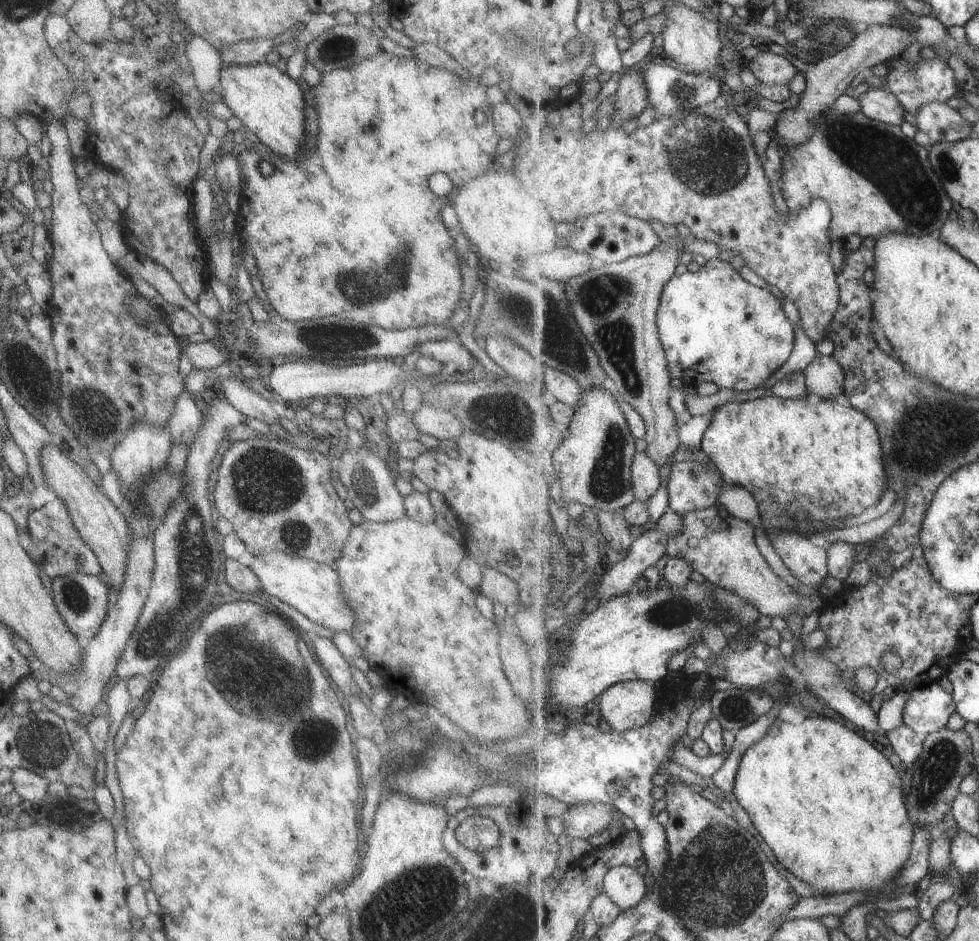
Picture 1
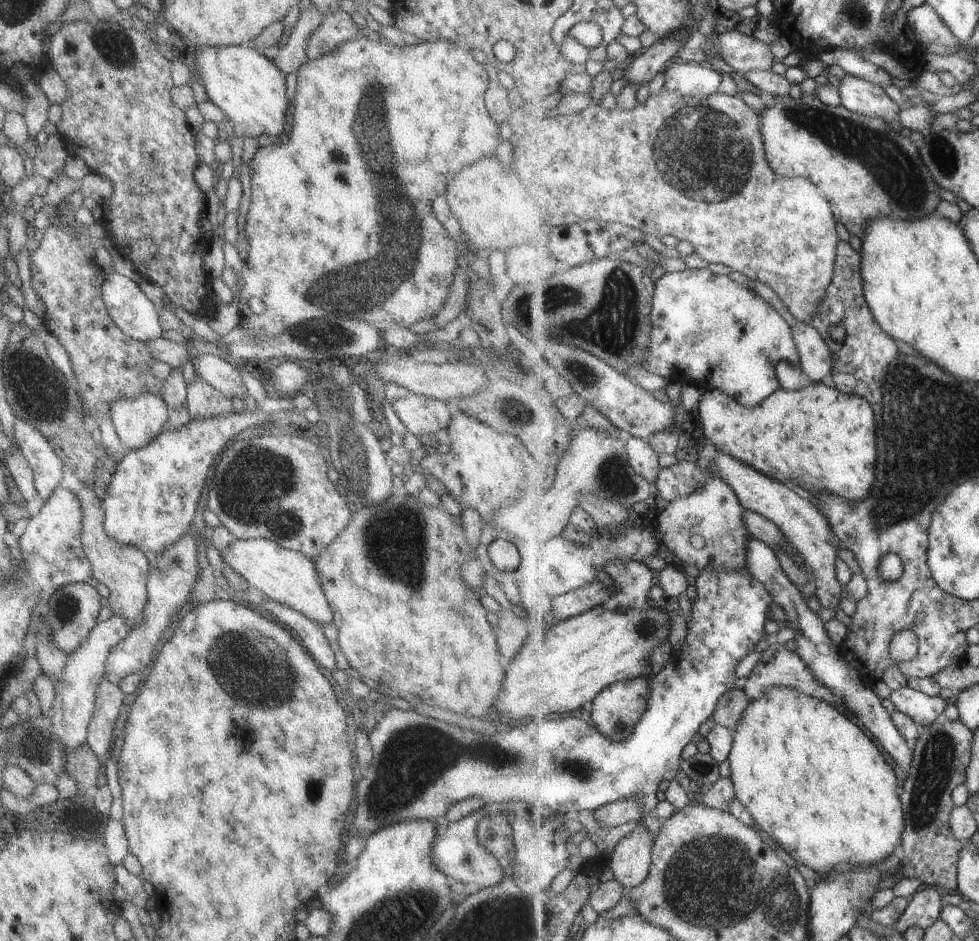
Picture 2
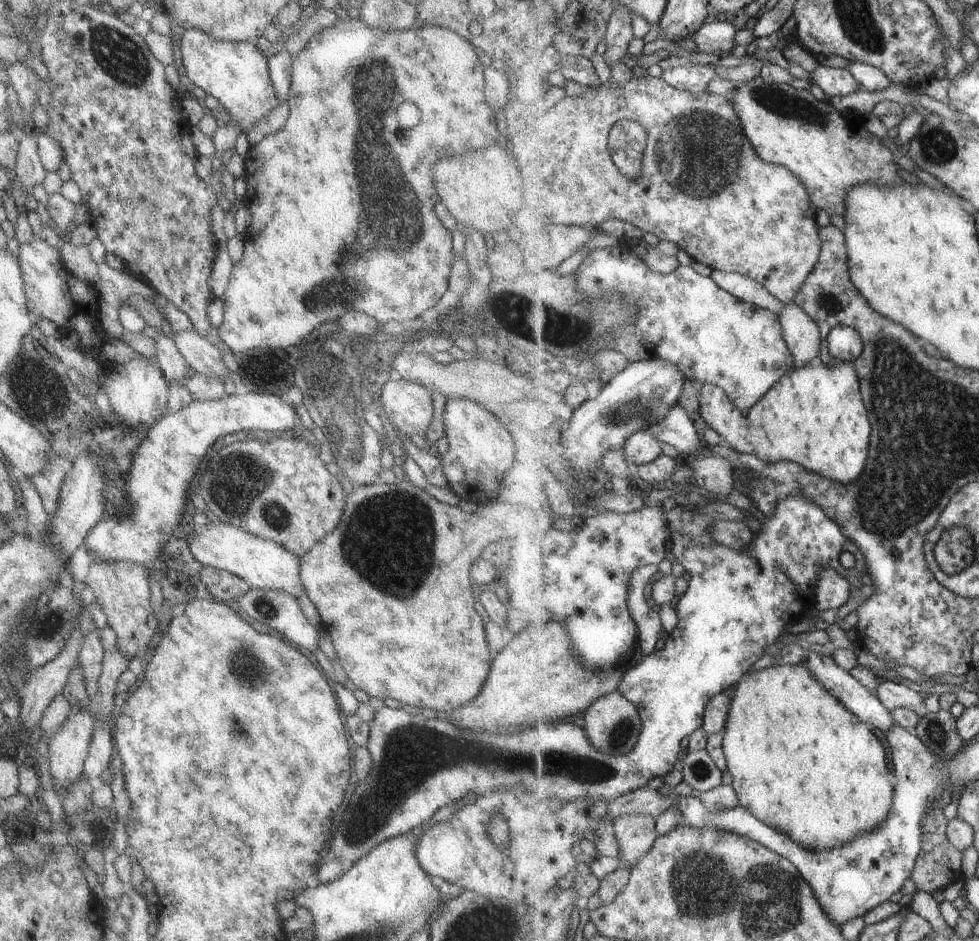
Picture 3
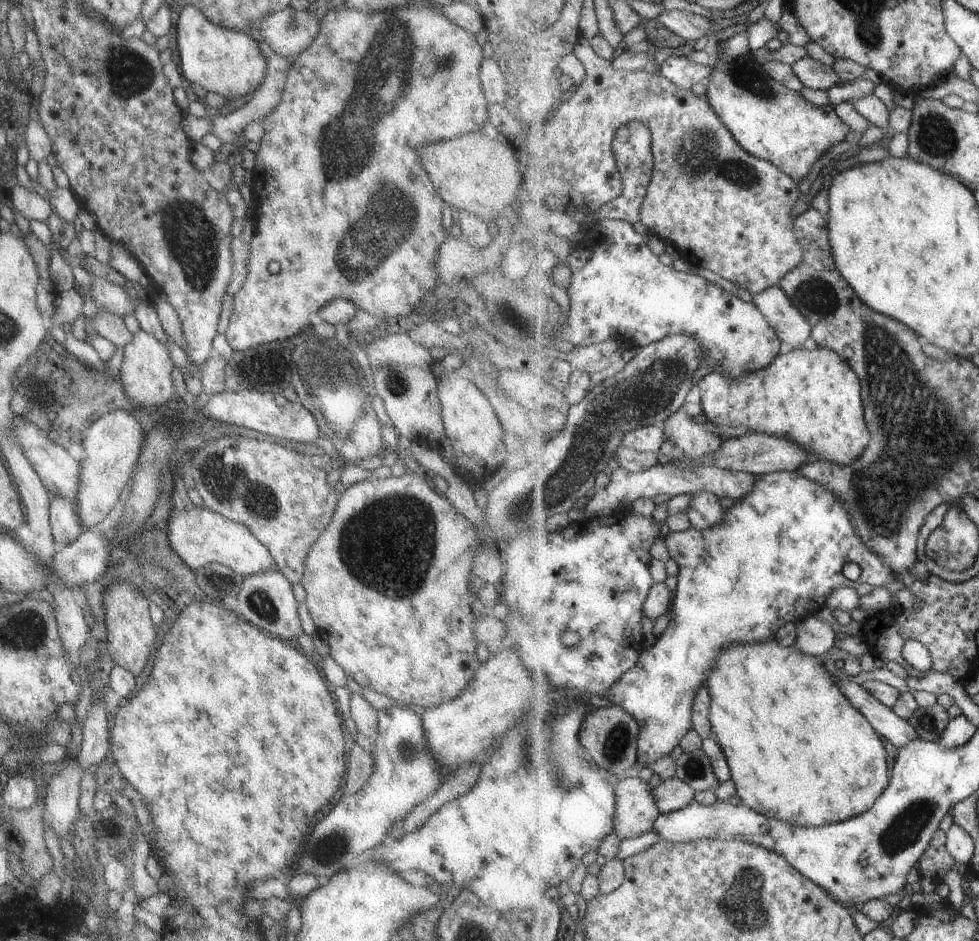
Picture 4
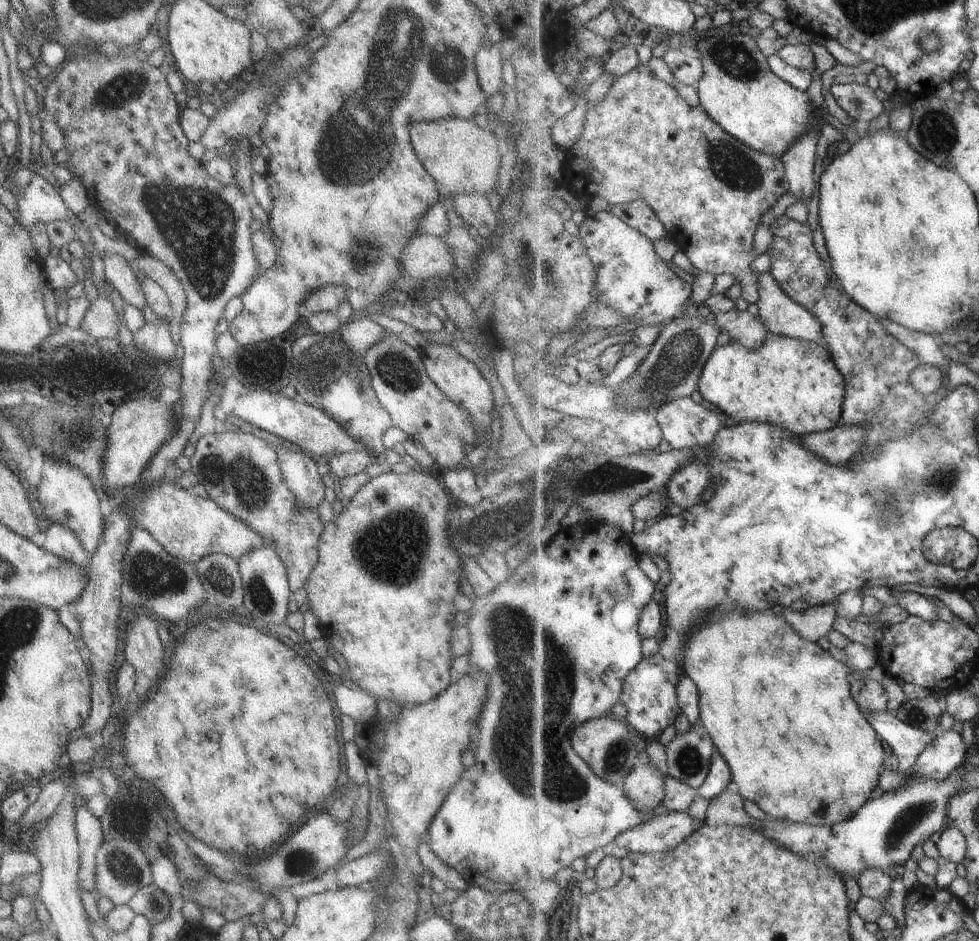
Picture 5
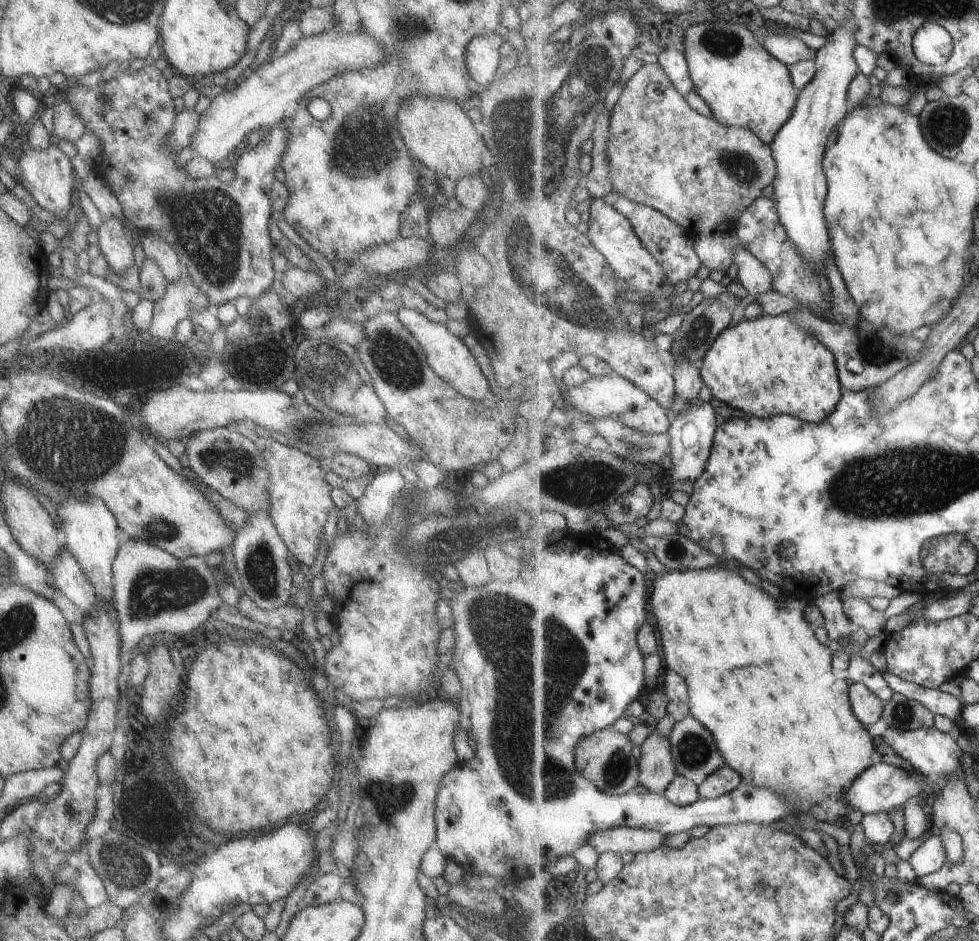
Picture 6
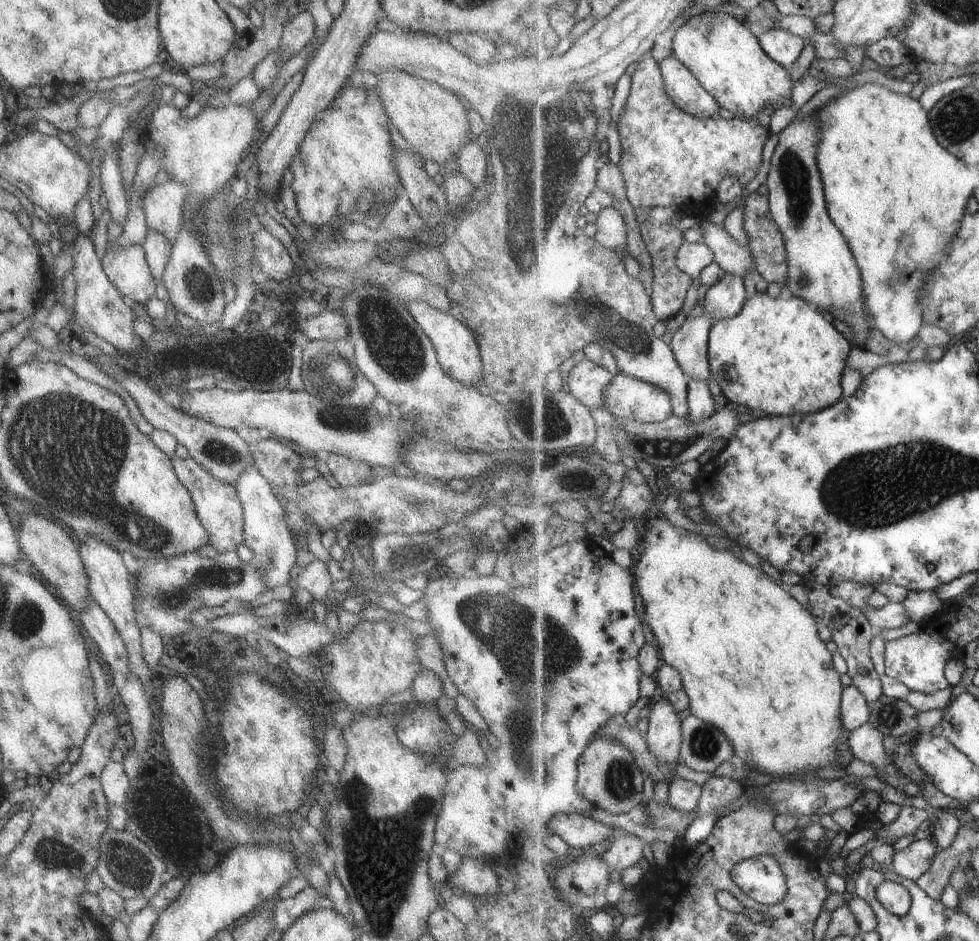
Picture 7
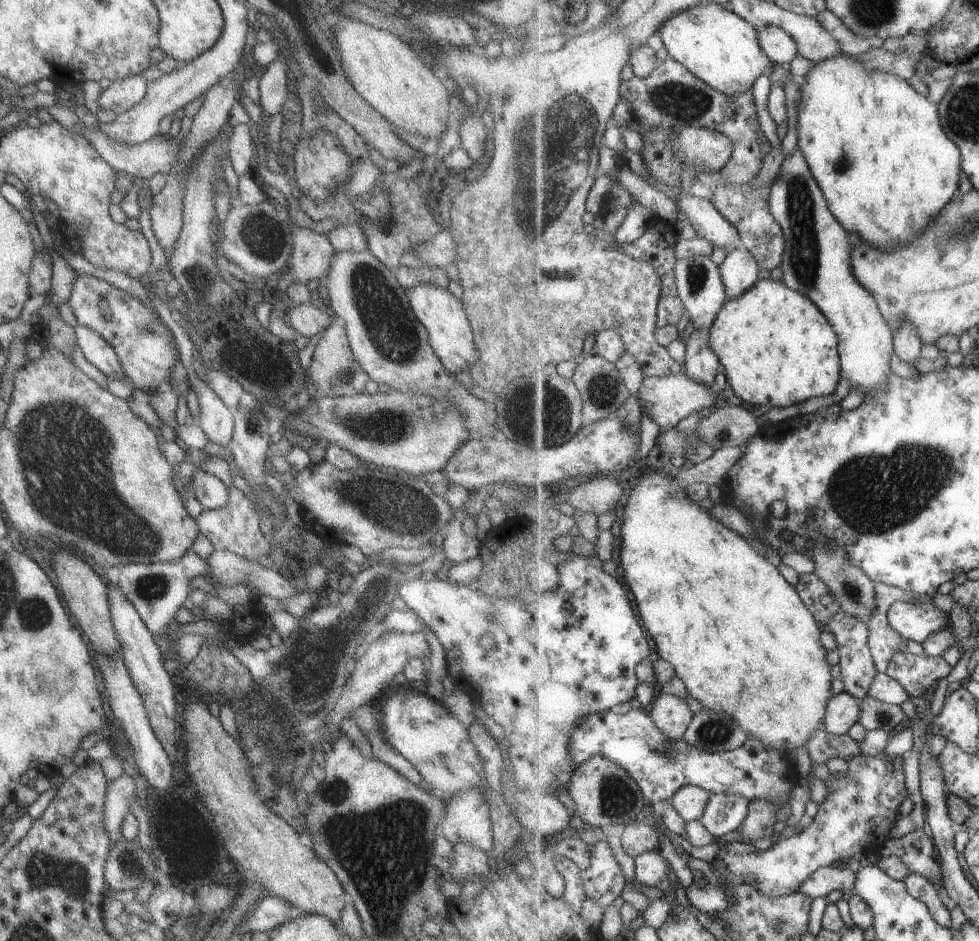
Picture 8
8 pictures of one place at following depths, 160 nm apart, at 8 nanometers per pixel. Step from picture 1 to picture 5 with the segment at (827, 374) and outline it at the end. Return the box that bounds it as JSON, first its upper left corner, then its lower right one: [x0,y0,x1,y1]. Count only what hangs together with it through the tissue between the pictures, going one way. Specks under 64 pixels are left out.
[756,272,826,346]

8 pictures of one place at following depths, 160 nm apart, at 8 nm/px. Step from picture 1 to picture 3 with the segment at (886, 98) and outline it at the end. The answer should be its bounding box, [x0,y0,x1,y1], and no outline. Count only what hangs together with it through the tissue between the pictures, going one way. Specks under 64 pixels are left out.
[809,65,863,98]

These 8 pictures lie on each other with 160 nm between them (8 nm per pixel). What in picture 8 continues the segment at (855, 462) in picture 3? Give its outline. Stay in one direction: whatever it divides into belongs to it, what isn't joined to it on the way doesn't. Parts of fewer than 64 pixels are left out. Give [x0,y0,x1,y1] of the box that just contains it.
[710,279,842,408]

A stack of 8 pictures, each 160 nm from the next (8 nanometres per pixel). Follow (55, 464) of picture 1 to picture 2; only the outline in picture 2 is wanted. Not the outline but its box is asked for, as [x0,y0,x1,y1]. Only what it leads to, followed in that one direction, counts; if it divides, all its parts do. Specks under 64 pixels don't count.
[73,483,148,628]

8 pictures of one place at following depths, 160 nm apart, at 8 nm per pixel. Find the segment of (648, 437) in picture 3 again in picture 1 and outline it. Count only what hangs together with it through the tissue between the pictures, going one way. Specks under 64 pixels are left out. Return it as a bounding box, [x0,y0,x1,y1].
[631,452,663,502]

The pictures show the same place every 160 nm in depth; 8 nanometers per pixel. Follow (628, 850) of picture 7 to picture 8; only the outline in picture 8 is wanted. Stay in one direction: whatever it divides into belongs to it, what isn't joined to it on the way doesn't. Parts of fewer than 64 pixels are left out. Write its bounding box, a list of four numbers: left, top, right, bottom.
[622,821,661,860]

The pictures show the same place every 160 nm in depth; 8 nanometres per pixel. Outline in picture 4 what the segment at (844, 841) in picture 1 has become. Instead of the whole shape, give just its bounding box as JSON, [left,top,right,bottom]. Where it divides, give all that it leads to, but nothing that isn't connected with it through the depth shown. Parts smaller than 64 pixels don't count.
[705,640,891,827]

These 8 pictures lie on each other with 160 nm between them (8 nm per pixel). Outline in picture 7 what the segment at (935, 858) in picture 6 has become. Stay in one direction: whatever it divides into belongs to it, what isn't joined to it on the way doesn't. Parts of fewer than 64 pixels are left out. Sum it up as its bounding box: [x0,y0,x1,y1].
[889,840,938,882]

